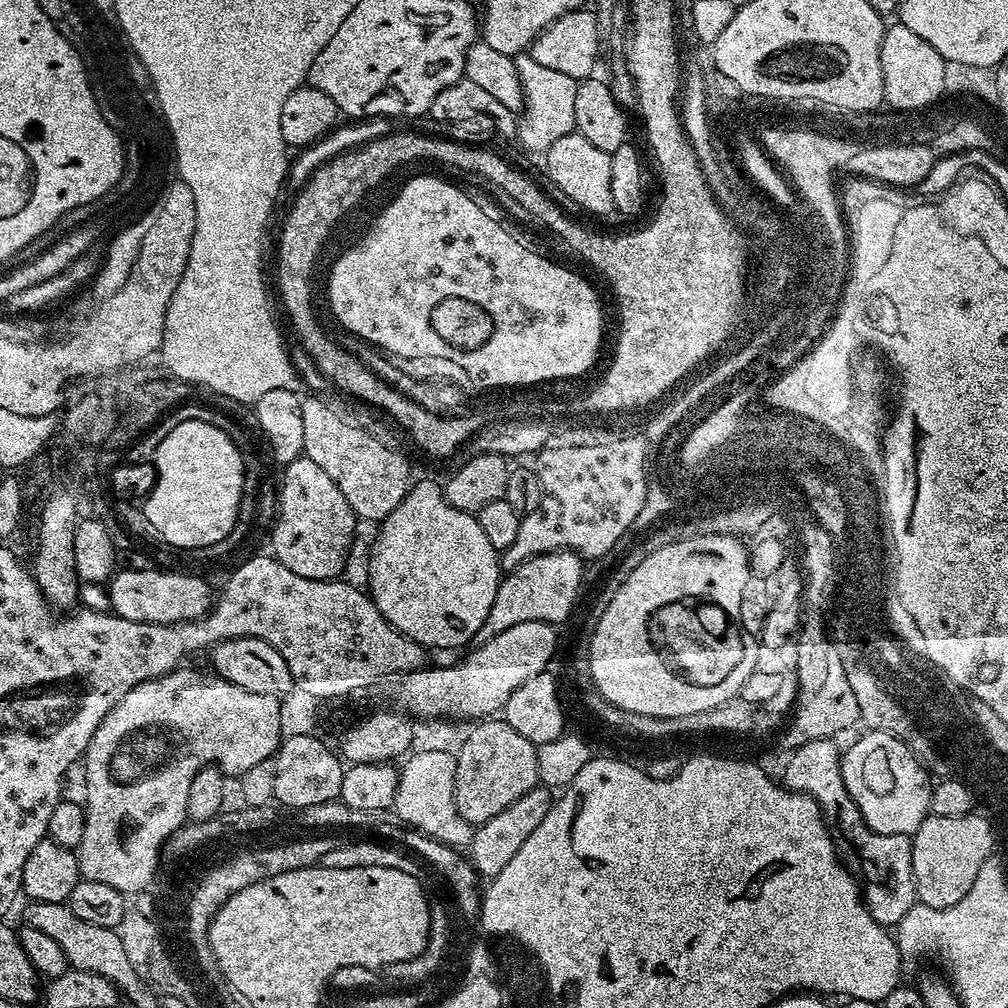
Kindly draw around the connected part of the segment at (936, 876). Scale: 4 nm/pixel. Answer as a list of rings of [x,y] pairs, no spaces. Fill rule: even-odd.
[[[930,814],[912,836],[912,865],[917,901],[932,908],[959,900],[972,883],[976,869],[980,867],[980,861],[988,851],[988,845],[989,827],[974,815],[938,818]]]

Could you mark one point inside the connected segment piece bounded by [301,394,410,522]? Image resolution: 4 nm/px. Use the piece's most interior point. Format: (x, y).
(373, 478)

